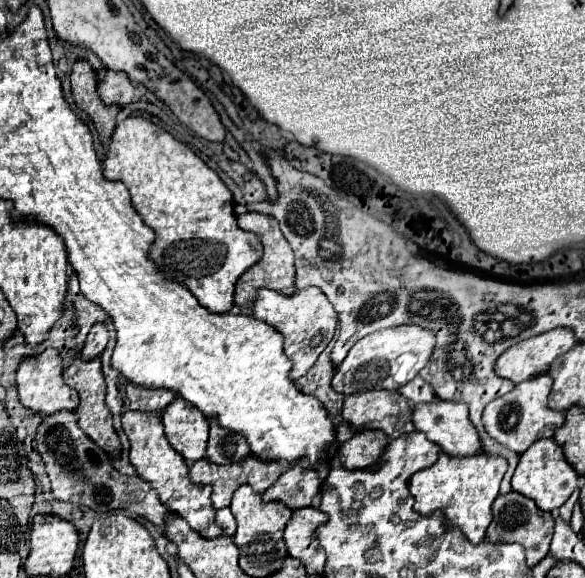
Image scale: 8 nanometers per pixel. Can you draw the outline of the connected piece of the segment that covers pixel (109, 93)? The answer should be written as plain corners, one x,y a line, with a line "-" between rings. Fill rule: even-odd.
103,70
97,82
97,92
105,104
117,104
125,106
131,102
137,102
147,92
145,86
135,86
125,72
115,70

